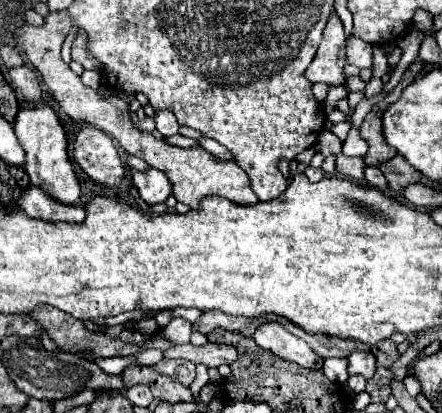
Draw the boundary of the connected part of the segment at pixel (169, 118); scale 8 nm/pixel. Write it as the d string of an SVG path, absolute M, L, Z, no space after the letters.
M162 110L162 112L156 112L156 130L162 134L162 136L174 136L178 134L178 122L174 118L174 114L170 110Z

